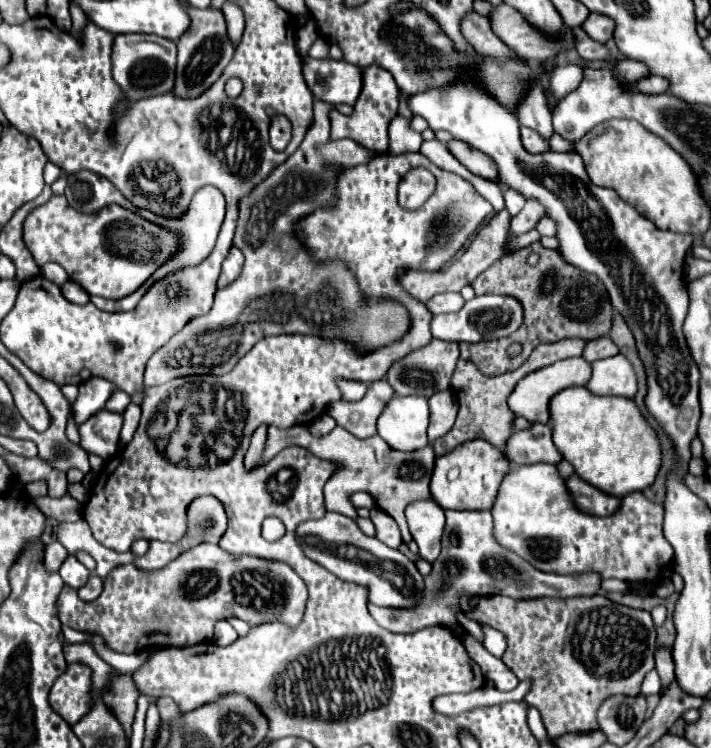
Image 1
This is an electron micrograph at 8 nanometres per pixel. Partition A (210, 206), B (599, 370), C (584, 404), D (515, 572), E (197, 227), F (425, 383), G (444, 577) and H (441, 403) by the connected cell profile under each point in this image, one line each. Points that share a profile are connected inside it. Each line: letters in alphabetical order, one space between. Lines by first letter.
A E
B
C
D G
F
H

